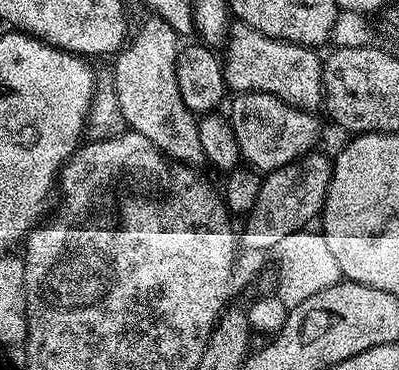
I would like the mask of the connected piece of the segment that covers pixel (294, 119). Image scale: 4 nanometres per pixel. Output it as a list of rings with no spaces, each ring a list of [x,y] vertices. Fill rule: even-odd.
[[[245,92],[234,99],[229,111],[233,134],[237,138],[240,157],[254,171],[260,174],[275,172],[314,149],[311,147],[315,144],[319,128],[312,113],[302,112],[300,108],[289,106],[281,102],[281,98],[264,92]]]

